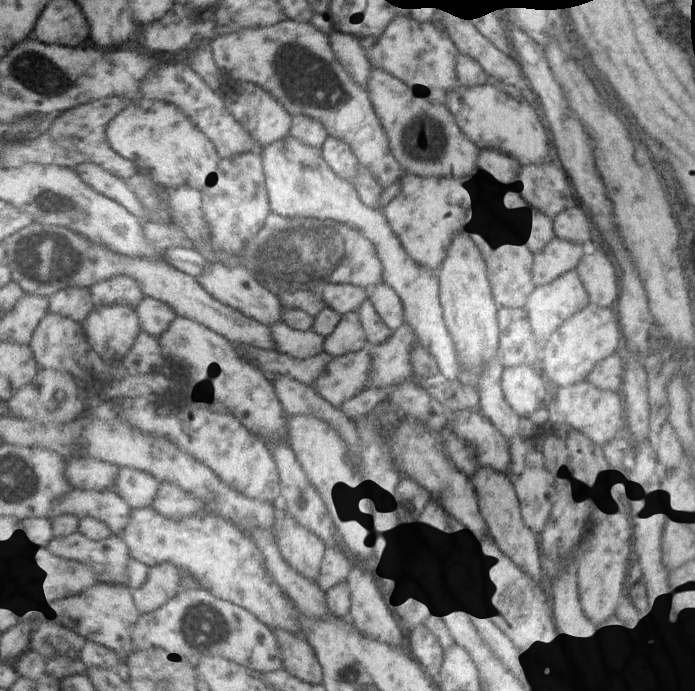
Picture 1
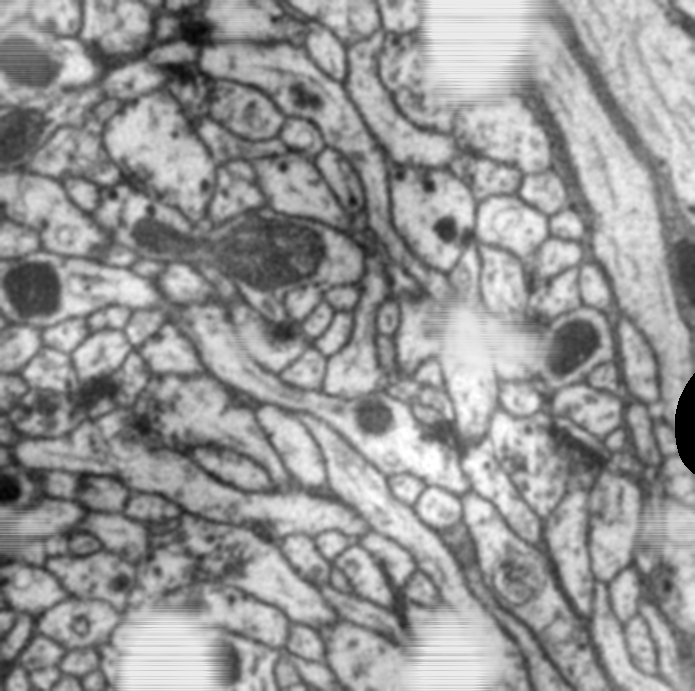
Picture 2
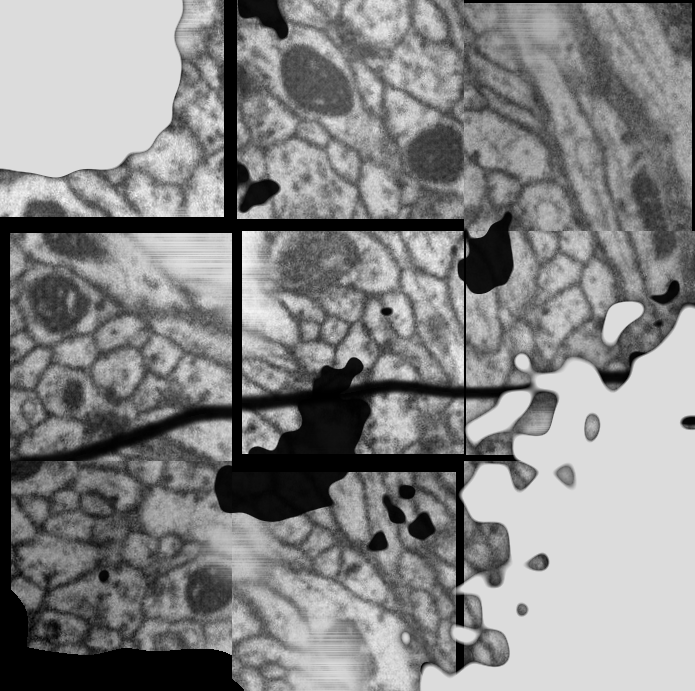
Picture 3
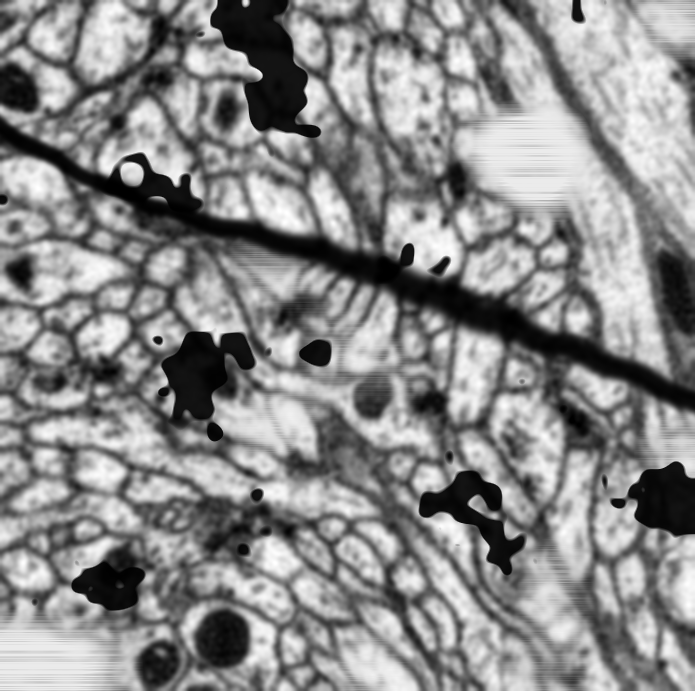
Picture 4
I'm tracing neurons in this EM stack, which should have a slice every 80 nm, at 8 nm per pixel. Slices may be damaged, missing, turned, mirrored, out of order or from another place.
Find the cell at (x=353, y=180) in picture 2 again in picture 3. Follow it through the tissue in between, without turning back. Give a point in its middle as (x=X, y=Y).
(x=347, y=162)

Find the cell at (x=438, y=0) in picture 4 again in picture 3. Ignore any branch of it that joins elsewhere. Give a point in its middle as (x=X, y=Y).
(x=482, y=12)

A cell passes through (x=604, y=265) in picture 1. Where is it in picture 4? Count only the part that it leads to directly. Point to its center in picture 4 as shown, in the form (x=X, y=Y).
(x=579, y=321)

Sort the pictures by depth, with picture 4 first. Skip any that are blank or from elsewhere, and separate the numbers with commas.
4, 2, 1, 3

